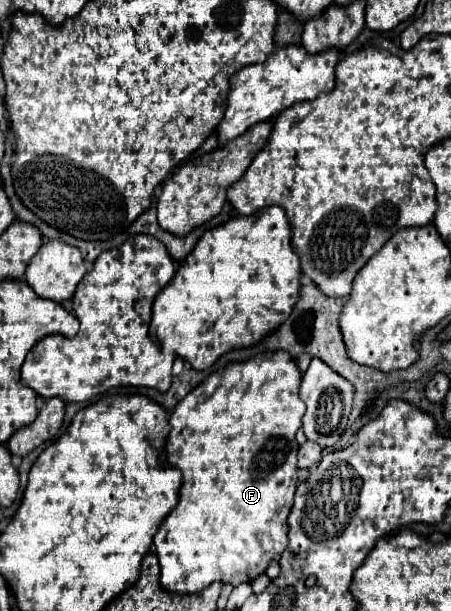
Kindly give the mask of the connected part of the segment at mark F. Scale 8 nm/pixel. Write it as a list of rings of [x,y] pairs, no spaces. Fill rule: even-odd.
[[[275,351],[275,353],[267,353],[267,355],[259,355],[255,359],[249,359],[245,363],[233,363],[217,373],[213,373],[211,377],[207,377],[199,387],[195,387],[169,415],[169,425],[171,431],[167,435],[165,441],[165,455],[167,461],[181,471],[183,481],[181,481],[181,489],[179,489],[179,503],[177,507],[169,513],[169,517],[163,521],[163,525],[159,527],[153,545],[155,545],[155,555],[159,559],[161,565],[161,587],[165,591],[173,591],[173,593],[181,593],[181,595],[191,595],[191,593],[199,593],[203,591],[207,585],[211,585],[213,581],[219,583],[229,583],[233,587],[241,585],[241,583],[249,583],[253,581],[257,575],[265,573],[265,569],[269,567],[271,561],[279,561],[281,553],[287,547],[287,515],[293,507],[293,497],[295,497],[295,489],[297,489],[297,441],[295,441],[295,431],[301,427],[301,417],[305,413],[305,403],[299,399],[299,383],[301,383],[301,373],[297,369],[297,363],[293,359],[289,359],[289,355],[285,355],[285,351]]]

